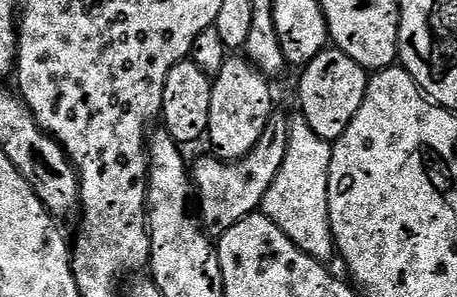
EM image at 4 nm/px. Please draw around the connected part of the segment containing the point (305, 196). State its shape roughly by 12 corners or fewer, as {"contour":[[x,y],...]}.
{"contour":[[290,117],[259,207],[304,254],[335,254],[331,143]]}

